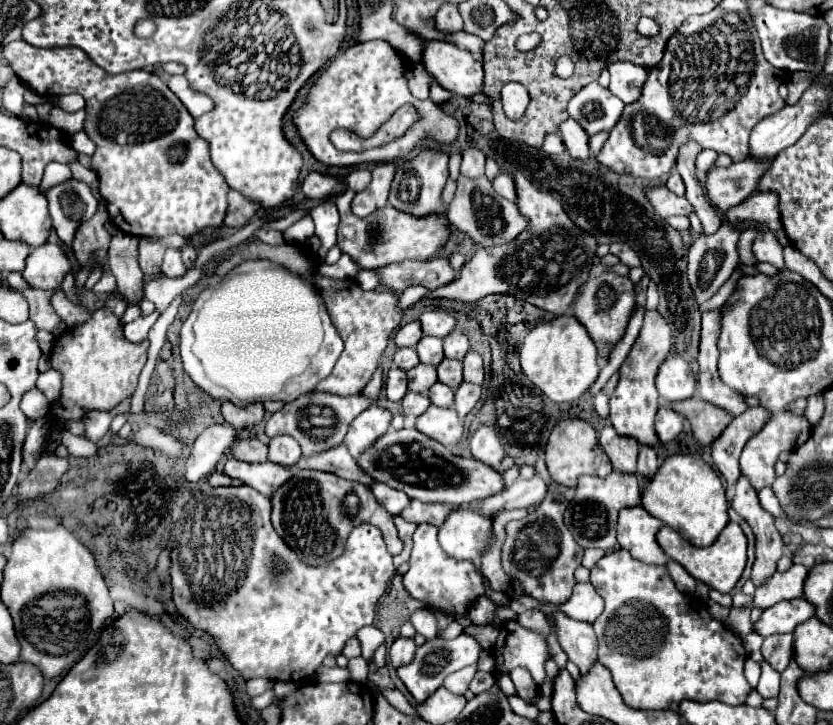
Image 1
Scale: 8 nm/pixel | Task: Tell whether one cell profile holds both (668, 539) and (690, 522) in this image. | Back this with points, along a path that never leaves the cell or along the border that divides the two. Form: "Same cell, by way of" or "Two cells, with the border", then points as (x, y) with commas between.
Two cells, with the border (664, 526), (669, 526), (671, 529), (678, 531), (681, 537), (684, 537), (689, 543), (697, 547), (708, 547), (715, 543), (723, 529), (730, 522)

